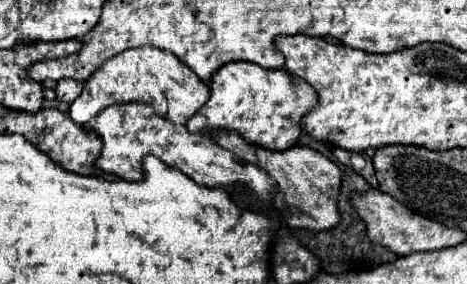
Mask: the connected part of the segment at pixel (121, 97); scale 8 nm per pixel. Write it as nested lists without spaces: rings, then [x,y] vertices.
[[[130,48],[108,62],[104,62],[84,84],[84,92],[70,106],[70,118],[76,124],[86,124],[98,112],[112,104],[142,102],[152,106],[158,116],[168,118],[174,124],[186,124],[208,100],[210,88],[196,78],[186,64],[182,64],[172,52],[160,52],[156,48]]]

